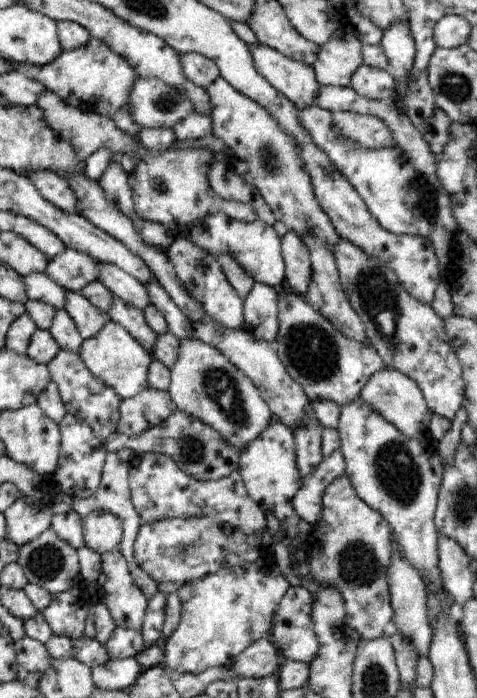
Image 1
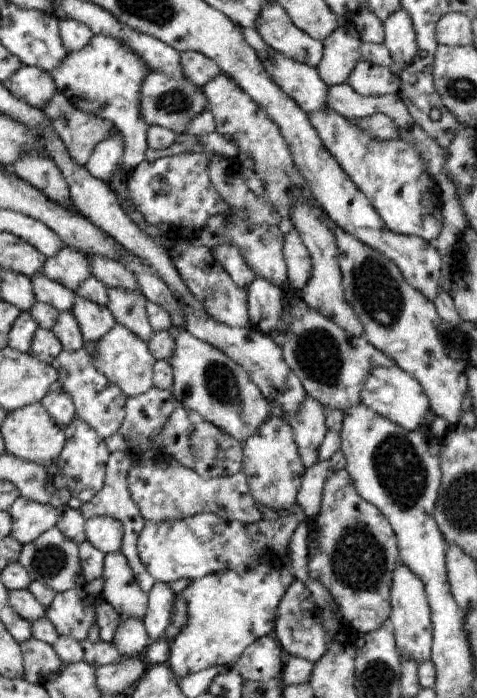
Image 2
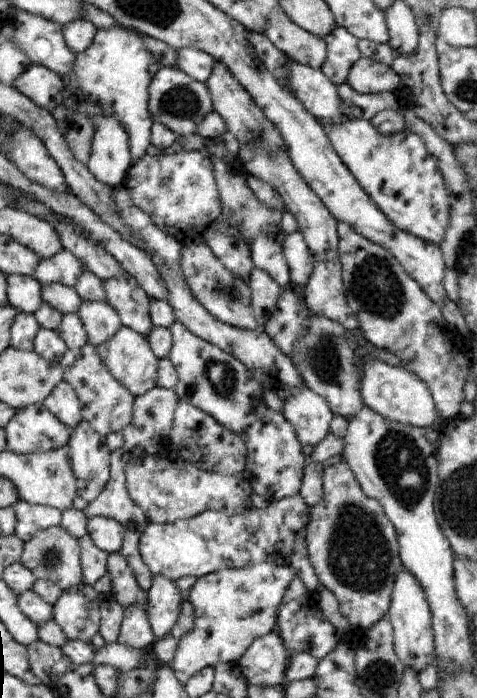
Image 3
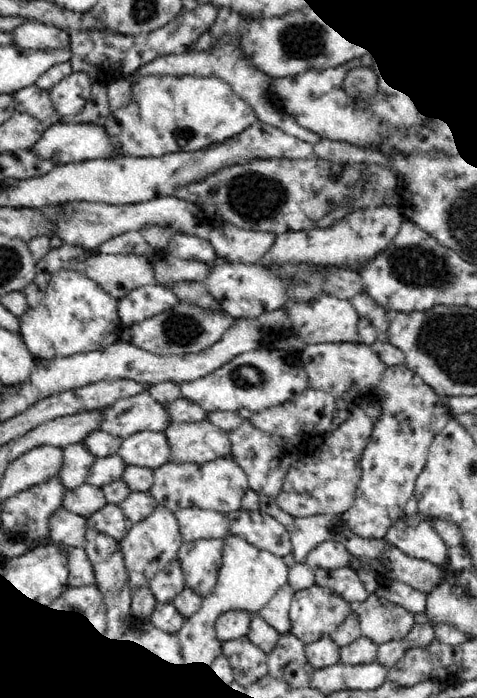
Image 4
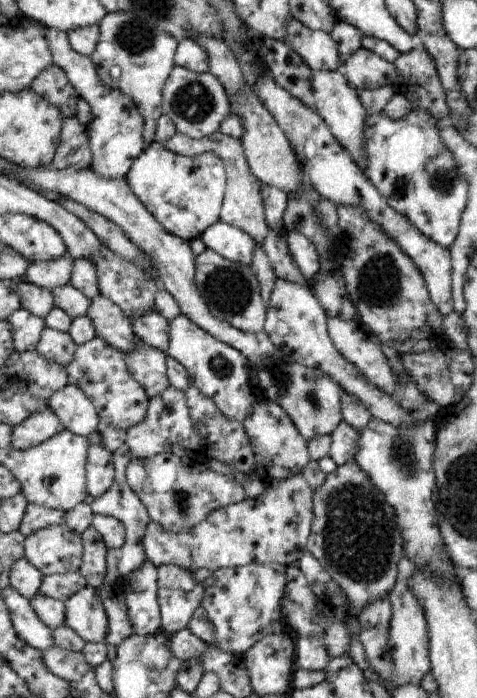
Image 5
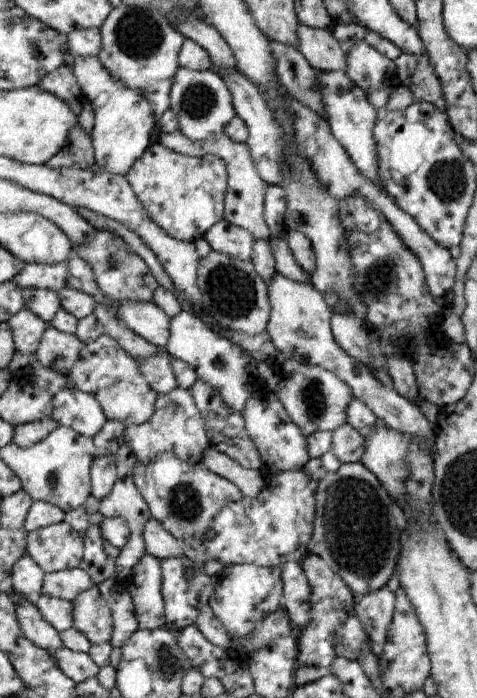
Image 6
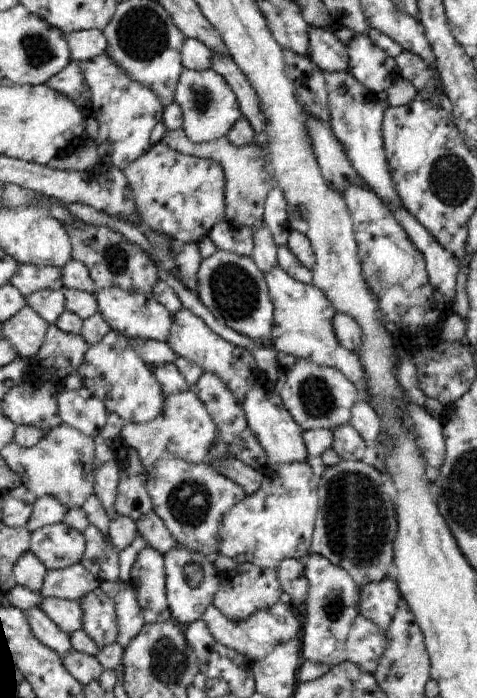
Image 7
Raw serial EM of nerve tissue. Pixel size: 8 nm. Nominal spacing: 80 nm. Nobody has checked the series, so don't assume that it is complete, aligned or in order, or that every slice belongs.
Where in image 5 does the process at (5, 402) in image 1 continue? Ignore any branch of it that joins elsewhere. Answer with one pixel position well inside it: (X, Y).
(26, 370)

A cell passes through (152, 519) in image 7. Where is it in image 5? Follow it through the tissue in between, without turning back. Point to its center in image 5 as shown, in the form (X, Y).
(274, 529)

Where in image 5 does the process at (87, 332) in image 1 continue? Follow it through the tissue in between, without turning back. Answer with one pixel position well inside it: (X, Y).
(112, 325)

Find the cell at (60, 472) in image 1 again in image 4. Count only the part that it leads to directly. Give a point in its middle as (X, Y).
(260, 529)

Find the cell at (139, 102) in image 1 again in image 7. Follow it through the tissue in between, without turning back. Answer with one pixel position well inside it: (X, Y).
(210, 105)

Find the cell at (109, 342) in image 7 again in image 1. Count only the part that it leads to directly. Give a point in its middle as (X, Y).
(88, 399)

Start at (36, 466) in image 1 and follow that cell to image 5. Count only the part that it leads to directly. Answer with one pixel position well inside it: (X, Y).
(43, 426)

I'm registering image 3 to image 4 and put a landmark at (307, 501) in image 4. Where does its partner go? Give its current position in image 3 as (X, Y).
(144, 487)

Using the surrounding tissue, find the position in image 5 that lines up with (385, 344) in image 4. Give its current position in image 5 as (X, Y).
(319, 472)

